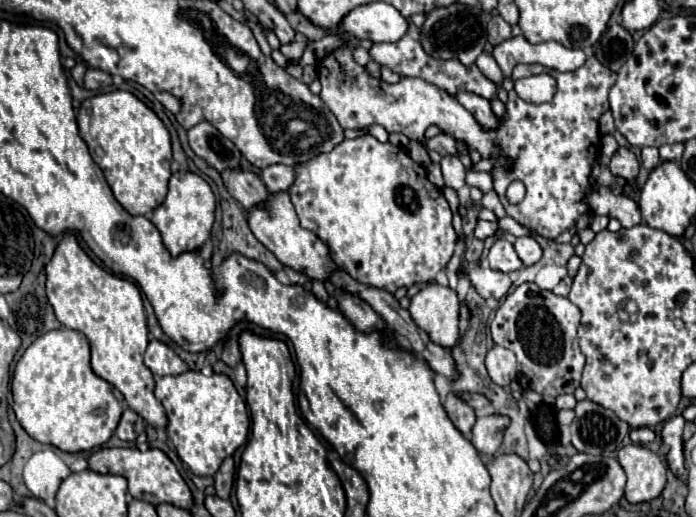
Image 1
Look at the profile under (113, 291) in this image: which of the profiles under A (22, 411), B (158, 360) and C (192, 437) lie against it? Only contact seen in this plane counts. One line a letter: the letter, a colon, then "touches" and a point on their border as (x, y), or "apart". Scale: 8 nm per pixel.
A: touches (90, 357)
B: touches (143, 360)
C: touches (161, 404)

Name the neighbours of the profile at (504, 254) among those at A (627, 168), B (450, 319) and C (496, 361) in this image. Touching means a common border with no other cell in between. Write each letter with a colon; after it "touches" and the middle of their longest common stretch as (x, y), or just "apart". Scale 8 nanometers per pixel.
A: apart
B: apart
C: apart

